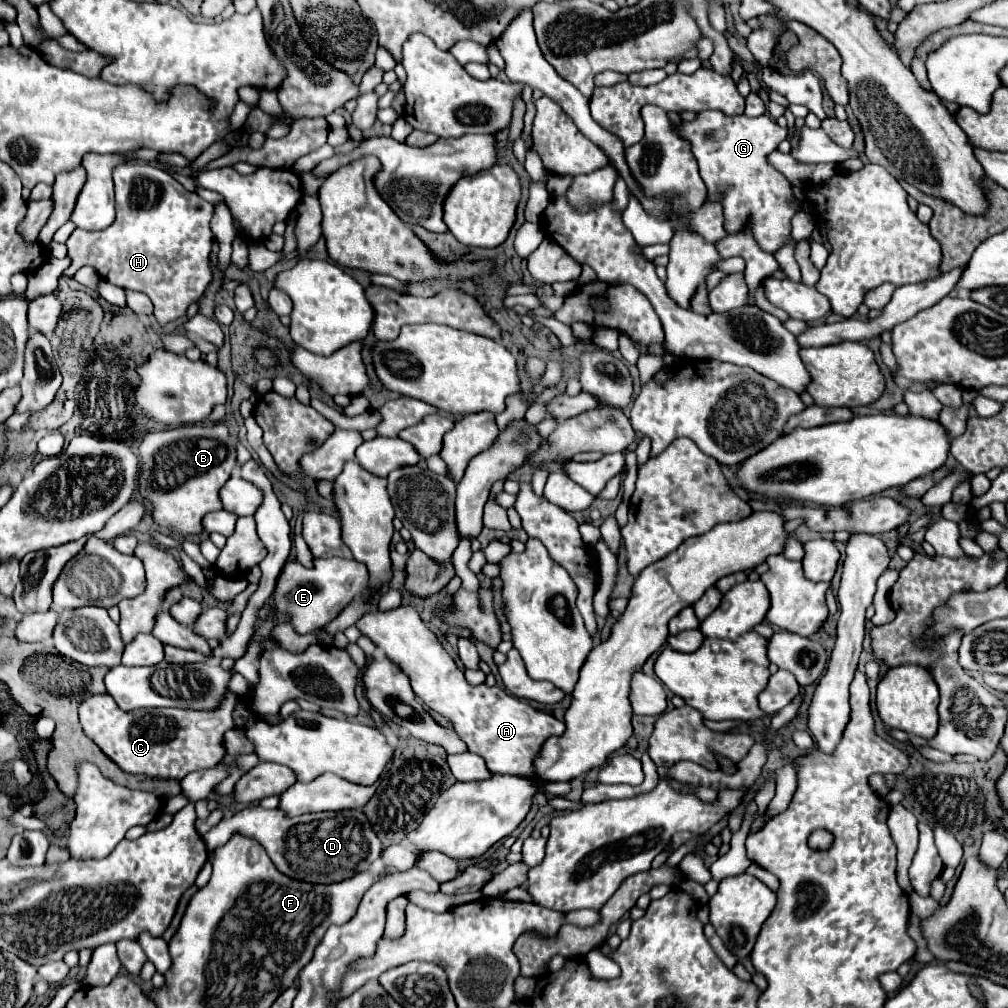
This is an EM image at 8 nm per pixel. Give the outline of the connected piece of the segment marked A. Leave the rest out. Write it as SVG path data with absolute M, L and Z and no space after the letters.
M407 605L393 611L367 611L357 623L357 629L367 635L385 655L399 663L411 679L415 695L435 713L443 715L457 735L465 741L467 749L485 759L491 773L527 775L531 771L533 757L539 753L543 741L551 735L561 735L565 723L553 715L531 707L527 701L509 695L501 687L471 685L463 677L463 671L455 665L453 657L441 645L437 635L425 627L419 613Z

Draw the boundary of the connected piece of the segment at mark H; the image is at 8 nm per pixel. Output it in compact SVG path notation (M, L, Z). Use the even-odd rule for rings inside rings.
M121 163L113 171L115 181L115 199L117 199L117 219L111 227L103 231L83 231L75 229L71 237L67 239L67 249L71 257L71 267L65 271L65 275L73 275L79 267L91 265L97 269L97 273L123 289L129 291L141 291L145 293L153 305L155 305L155 317L161 325L175 321L185 315L187 307L195 303L207 285L213 281L213 269L211 269L211 245L213 245L213 231L211 231L211 219L213 219L213 205L203 201L197 193L185 191L167 171L151 165L151 163Z

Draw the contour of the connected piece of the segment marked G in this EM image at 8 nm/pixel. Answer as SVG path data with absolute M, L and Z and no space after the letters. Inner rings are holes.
M701 111L693 121L681 121L679 125L675 125L675 131L681 139L687 139L691 143L691 151L699 163L699 173L707 185L707 199L719 199L719 203L723 203L727 235L735 235L747 229L751 223L751 235L763 251L777 253L781 247L791 243L791 219L795 215L793 207L789 205L793 199L791 183L767 163L767 155L775 151L783 139L787 139L787 129L781 129L771 117L765 115L729 117L721 111Z

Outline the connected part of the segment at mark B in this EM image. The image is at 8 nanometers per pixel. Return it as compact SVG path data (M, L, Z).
M195 423L183 427L169 427L163 431L147 433L139 445L141 457L141 473L137 479L137 495L143 503L151 505L151 517L157 525L169 529L171 533L179 533L181 537L193 537L203 531L203 517L207 513L219 511L219 489L231 475L235 465L235 449L229 437L229 429L223 423Z

